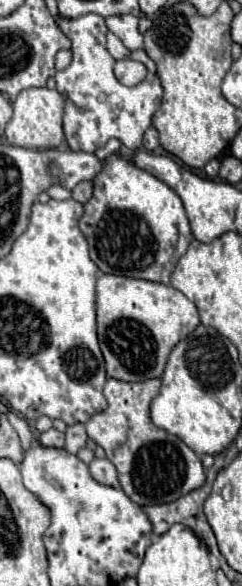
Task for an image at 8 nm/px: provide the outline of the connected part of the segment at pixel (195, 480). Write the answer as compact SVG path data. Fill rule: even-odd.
M109 377L105 383L107 409L85 423L87 435L105 449L107 459L117 467L121 489L137 505L171 503L205 483L201 459L177 435L155 427L149 417L149 405L159 389L161 379L125 383Z

